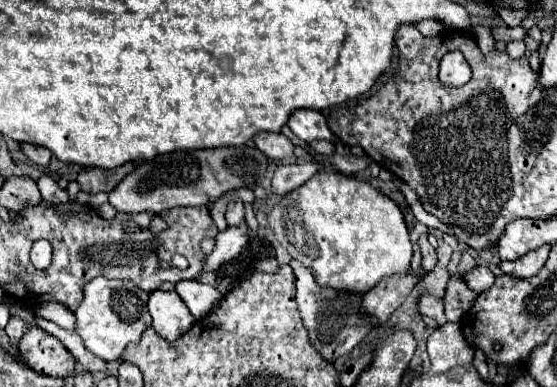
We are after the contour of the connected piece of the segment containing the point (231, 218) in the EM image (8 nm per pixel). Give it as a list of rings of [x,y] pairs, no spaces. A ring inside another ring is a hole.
[[[232,202],[232,204],[228,204],[226,222],[228,222],[228,226],[238,226],[238,224],[244,222],[244,206],[242,206],[242,202]]]

